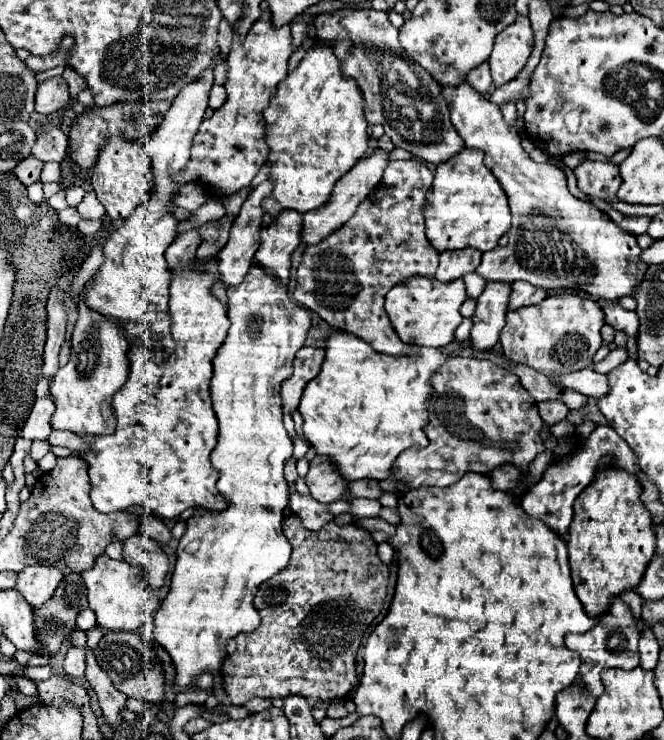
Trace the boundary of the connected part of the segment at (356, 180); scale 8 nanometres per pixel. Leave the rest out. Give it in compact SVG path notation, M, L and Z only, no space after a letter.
M377 148L373 150L367 158L361 158L357 162L357 166L347 174L343 176L343 180L337 182L331 198L327 200L327 204L323 204L321 208L317 210L311 210L307 214L303 214L303 230L301 230L301 240L305 246L311 246L311 244L319 244L319 240L323 236L329 236L331 232L335 232L339 226L343 226L357 210L357 204L363 202L367 198L367 194L379 184L381 176L383 176L383 170L387 168L387 152Z

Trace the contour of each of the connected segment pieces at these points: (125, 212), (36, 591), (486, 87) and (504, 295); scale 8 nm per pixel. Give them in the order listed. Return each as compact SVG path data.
M113 136L99 154L99 160L93 168L91 184L93 184L93 190L97 192L99 202L105 206L105 210L111 218L125 220L127 216L131 216L131 212L139 204L147 202L147 198L155 186L153 172L151 172L151 160L147 156L145 146L139 142L131 142L131 140Z
M27 566L17 574L15 590L27 600L27 604L35 610L41 608L55 592L63 574L51 566Z
M481 64L475 70L469 72L467 76L467 84L477 90L479 94L487 94L491 90L491 74L489 74L489 64Z
M487 282L483 294L477 298L477 312L473 316L471 328L471 348L473 350L493 350L499 342L499 332L505 326L507 302L511 294L511 284Z

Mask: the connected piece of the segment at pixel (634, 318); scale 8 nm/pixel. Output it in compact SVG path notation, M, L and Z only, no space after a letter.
M611 302L611 304L603 304L601 306L603 314L605 314L605 324L609 324L615 330L625 332L627 336L627 354L631 360L637 360L637 332L639 332L639 316L637 312L625 310L619 302Z

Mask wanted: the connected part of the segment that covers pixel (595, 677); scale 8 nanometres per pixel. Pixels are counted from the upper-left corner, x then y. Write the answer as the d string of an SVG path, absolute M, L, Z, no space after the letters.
M615 598L609 612L597 618L597 626L593 630L589 630L585 634L567 634L565 636L565 646L569 650L575 650L581 656L581 672L579 672L579 676L583 678L583 688L585 688L585 692L589 696L597 698L597 696L603 694L601 670L605 670L605 668L633 670L633 668L639 666L637 640L639 640L639 630L637 630L635 618L633 618L629 606L621 598Z

